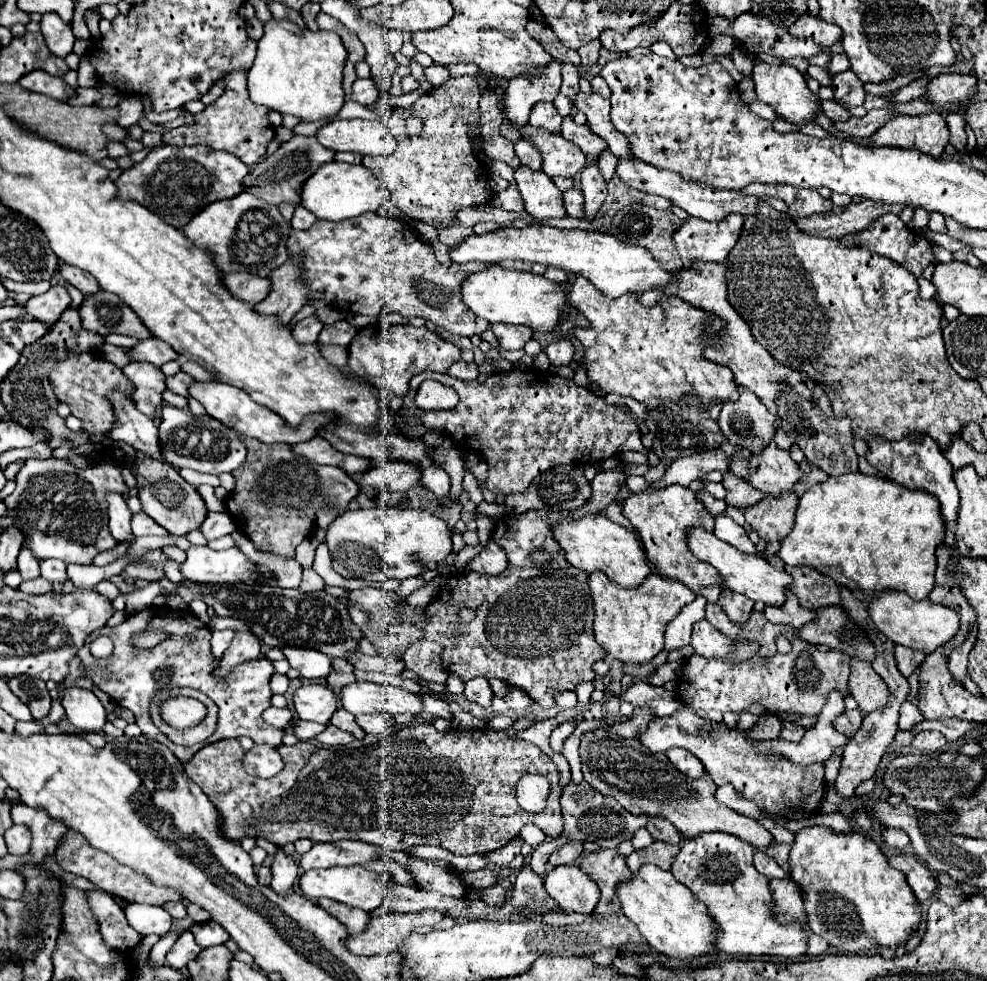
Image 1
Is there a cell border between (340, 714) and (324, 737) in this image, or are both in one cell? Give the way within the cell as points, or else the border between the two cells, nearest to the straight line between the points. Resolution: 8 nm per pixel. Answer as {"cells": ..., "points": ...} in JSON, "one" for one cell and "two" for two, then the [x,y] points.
{"cells":"two","points":[[332,723],[336,727],[339,727],[344,731],[349,731],[350,733],[353,733],[355,739]]}

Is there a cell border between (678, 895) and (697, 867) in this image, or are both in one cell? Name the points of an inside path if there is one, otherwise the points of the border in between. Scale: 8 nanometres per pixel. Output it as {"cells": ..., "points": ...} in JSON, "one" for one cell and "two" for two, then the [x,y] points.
{"cells":"two","points":[[670,870],[672,875],[682,885],[688,887],[694,894],[694,897],[703,903],[703,906],[706,906],[708,915],[711,918]]}

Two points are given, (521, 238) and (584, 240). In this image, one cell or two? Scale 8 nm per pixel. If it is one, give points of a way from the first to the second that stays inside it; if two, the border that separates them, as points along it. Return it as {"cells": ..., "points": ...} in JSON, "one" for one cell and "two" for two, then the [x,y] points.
{"cells":"one","points":[[532,244],[544,246],[568,253]]}

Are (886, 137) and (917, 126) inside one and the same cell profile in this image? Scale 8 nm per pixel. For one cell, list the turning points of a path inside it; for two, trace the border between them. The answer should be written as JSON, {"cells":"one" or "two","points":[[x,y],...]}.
{"cells":"one","points":[[900,123]]}

